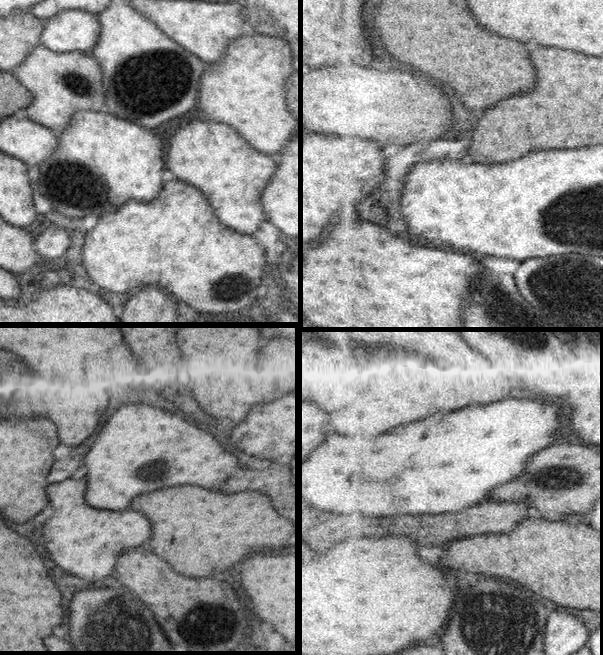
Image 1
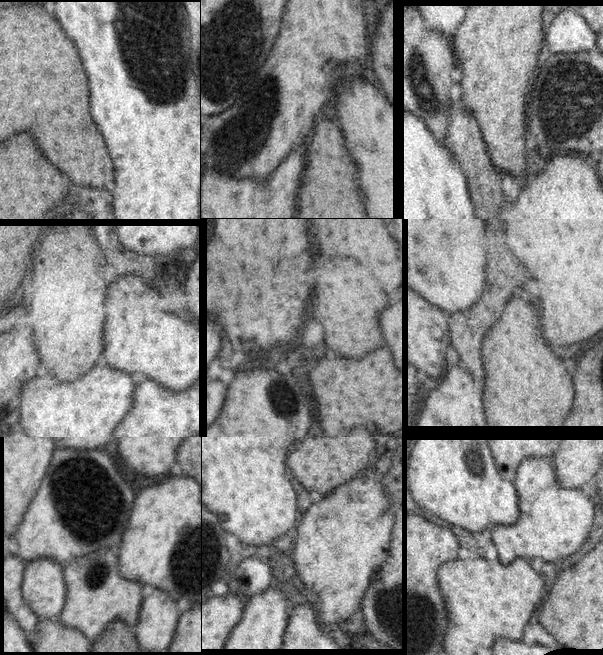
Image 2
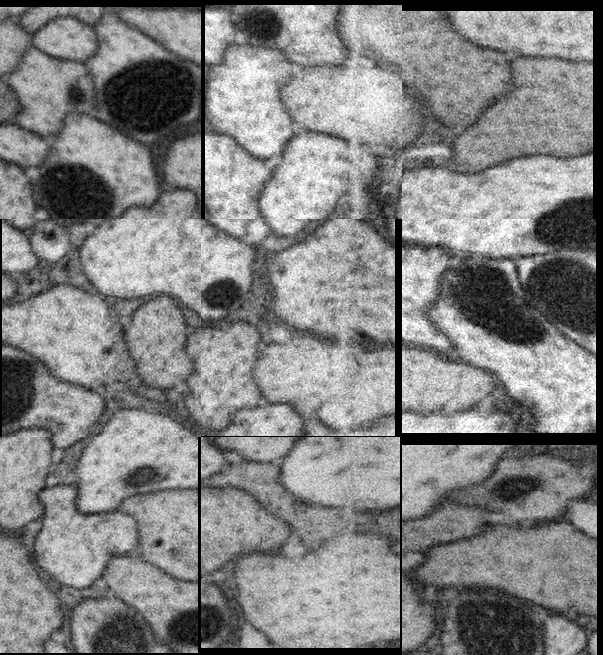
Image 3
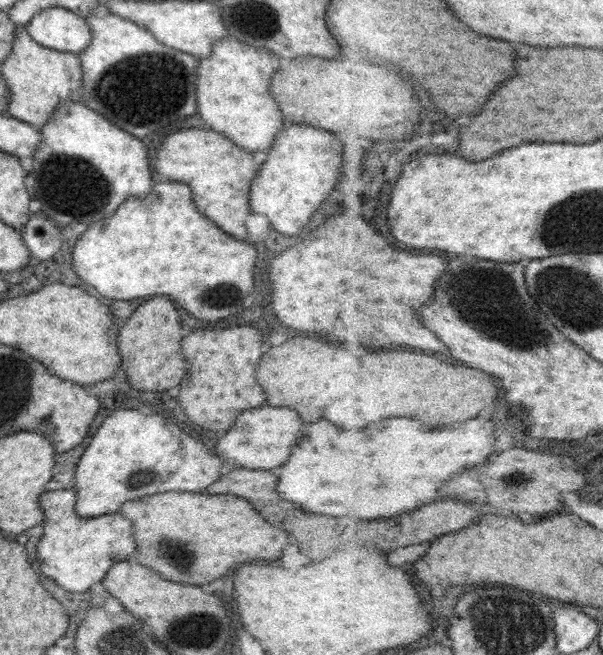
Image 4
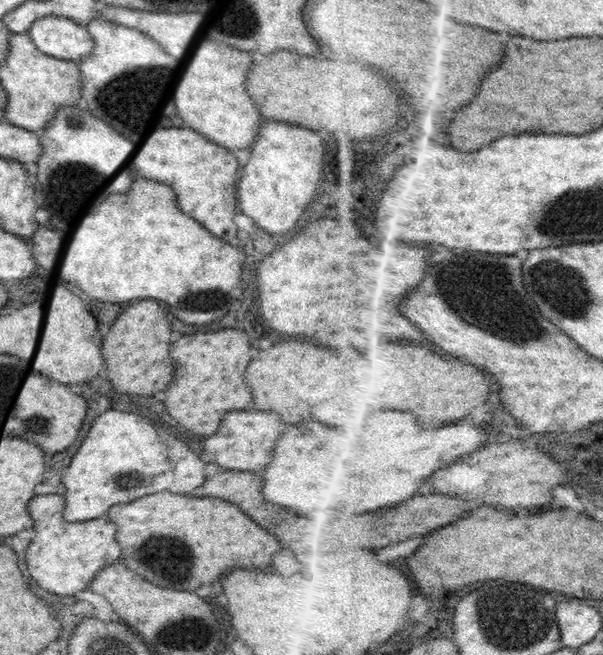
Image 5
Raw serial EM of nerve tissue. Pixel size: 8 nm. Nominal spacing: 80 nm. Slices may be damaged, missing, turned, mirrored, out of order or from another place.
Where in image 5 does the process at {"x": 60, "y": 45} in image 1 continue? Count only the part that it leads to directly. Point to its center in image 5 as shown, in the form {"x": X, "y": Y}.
{"x": 57, "y": 37}

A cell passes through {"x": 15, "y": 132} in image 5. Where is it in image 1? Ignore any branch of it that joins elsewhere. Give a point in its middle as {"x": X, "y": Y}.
{"x": 29, "y": 143}

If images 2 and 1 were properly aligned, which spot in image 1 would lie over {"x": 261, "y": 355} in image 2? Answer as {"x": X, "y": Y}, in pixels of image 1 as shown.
{"x": 269, "y": 273}

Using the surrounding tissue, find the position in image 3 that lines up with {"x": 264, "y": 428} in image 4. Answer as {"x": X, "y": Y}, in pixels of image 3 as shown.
{"x": 257, "y": 427}

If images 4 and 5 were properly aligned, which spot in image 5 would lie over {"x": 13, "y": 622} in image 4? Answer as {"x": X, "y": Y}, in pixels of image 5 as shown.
{"x": 3, "y": 624}

